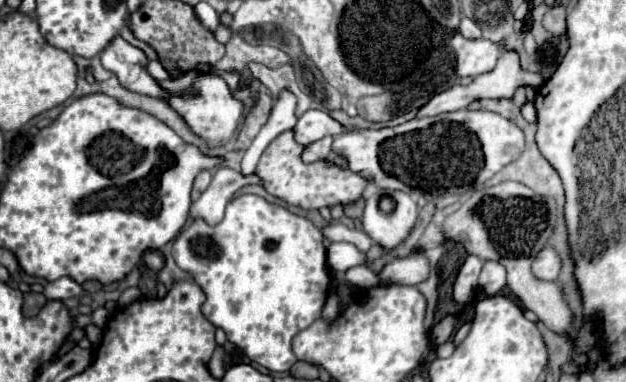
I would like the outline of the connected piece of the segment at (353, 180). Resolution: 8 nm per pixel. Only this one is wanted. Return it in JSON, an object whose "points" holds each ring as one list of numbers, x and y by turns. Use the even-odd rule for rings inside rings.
{"points":[[283,132,277,136,267,150,263,152,259,164,257,164,257,174,263,178,263,186,269,194,283,198,289,204,301,206,301,208,323,208,323,206,335,206,335,204,349,204,355,202,367,188,367,180,351,172,349,168,339,168,335,164,325,164,323,160,305,164,301,160,303,146,293,140,293,132]]}

